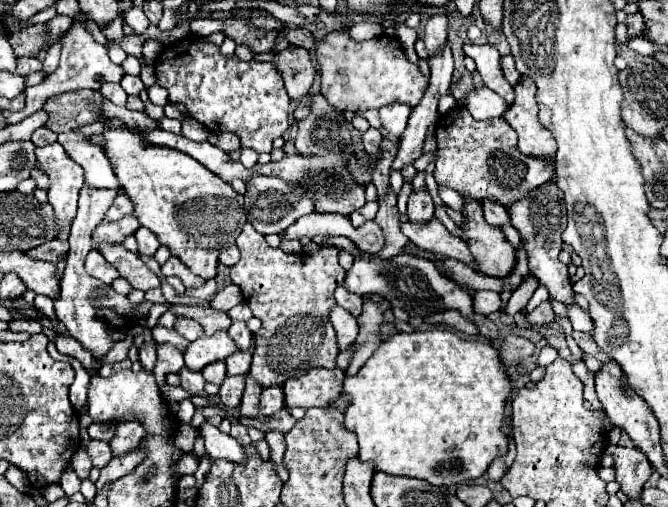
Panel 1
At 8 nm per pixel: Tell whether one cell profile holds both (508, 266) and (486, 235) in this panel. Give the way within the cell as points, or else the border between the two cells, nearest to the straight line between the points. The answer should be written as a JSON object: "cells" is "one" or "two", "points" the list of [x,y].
{"cells":"one","points":[[492,252]]}

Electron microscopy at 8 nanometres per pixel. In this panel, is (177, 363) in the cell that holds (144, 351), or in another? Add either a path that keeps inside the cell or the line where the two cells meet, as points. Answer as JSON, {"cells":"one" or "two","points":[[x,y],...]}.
{"cells":"two","points":[[153,373],[153,370],[155,369],[155,362],[157,361],[156,344]]}

